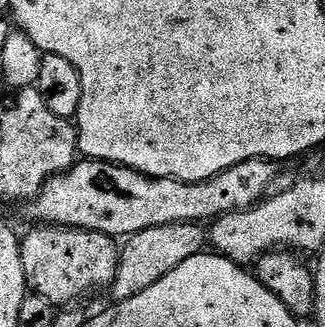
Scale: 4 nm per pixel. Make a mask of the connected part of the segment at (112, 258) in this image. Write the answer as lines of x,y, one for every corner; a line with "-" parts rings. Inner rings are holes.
50,225
32,226
32,231
21,239
21,265
25,265
27,286
34,294
45,297
56,305
71,305
74,299
87,295
90,291
110,288
117,277
121,258
121,247
112,236
96,231
86,231
76,227
52,227

